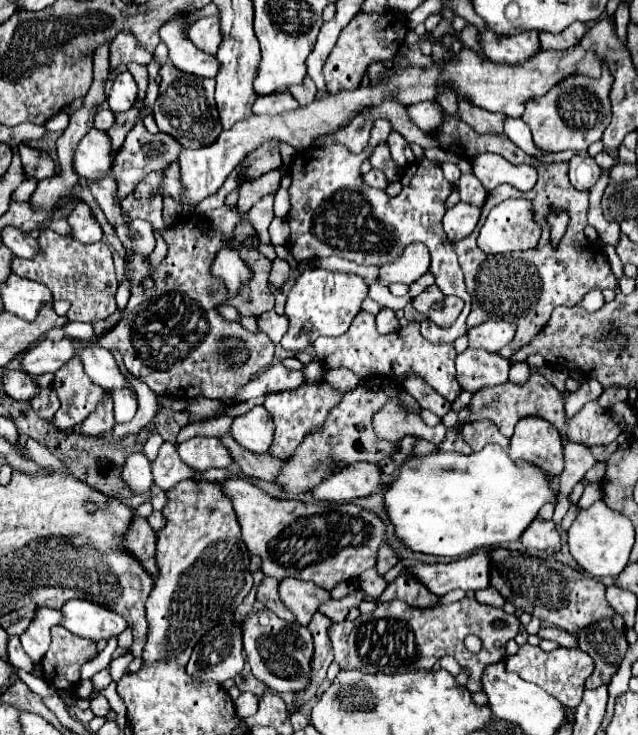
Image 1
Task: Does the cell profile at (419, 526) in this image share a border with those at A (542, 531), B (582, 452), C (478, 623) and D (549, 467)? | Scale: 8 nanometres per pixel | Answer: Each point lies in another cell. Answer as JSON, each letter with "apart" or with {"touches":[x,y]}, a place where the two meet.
{"A":{"touches":[526,527]},"B":{"touches":[557,496]},"C":"apart","D":{"touches":[529,462]}}

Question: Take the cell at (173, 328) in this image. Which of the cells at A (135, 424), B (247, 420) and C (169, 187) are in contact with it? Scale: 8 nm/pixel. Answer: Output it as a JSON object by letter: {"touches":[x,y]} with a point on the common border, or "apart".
{"A":{"touches":[146,384]},"B":"apart","C":{"touches":[159,182]}}

